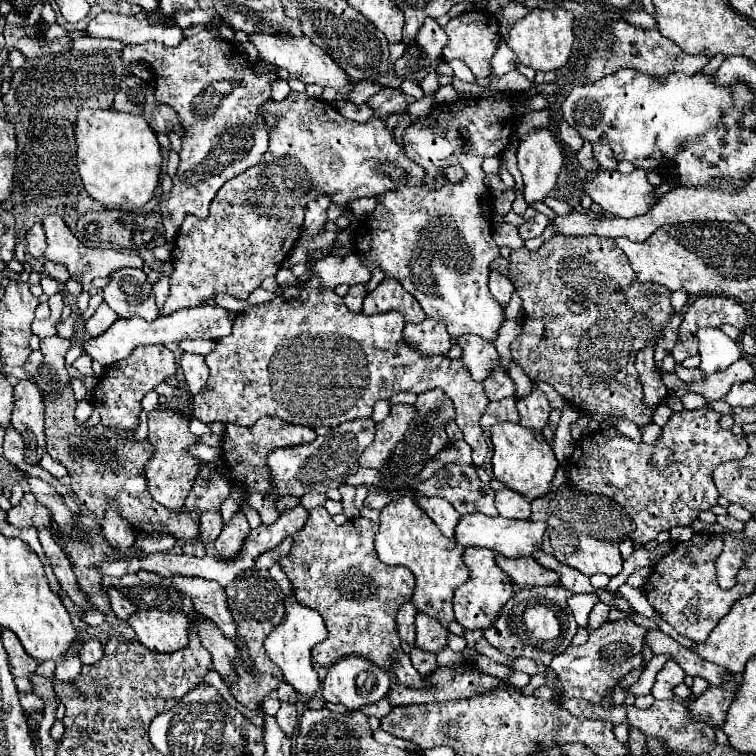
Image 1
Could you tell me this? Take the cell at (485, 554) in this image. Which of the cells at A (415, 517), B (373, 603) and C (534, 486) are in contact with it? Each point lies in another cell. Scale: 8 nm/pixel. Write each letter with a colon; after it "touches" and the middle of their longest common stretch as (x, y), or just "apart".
A: touches (461, 584)
B: apart
C: apart

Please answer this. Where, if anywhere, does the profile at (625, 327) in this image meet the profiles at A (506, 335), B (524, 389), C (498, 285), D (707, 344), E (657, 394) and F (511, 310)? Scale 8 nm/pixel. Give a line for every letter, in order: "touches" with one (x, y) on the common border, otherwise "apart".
A: touches (513, 340)
B: touches (523, 371)
C: touches (513, 285)
D: apart
E: touches (639, 378)
F: touches (520, 304)

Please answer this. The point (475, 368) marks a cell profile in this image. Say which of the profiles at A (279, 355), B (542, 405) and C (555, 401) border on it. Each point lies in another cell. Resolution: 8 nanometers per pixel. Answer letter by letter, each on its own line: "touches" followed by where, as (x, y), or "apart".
A: touches (469, 372)
B: apart
C: apart

